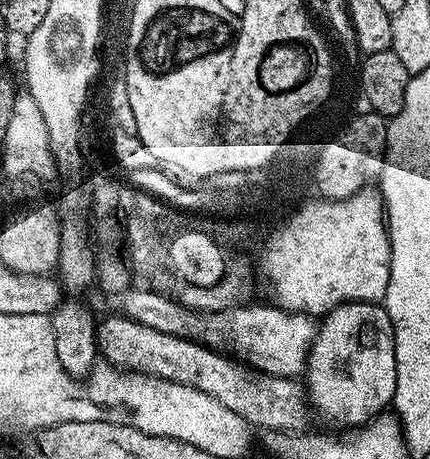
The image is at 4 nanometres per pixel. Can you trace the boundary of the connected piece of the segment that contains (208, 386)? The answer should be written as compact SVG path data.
M122 314L100 320L96 329L97 349L107 361L123 364L148 377L174 381L198 389L246 419L252 427L280 430L285 437L297 437L308 426L310 412L302 388L294 378L265 374L234 359L226 358L203 343L162 333Z

